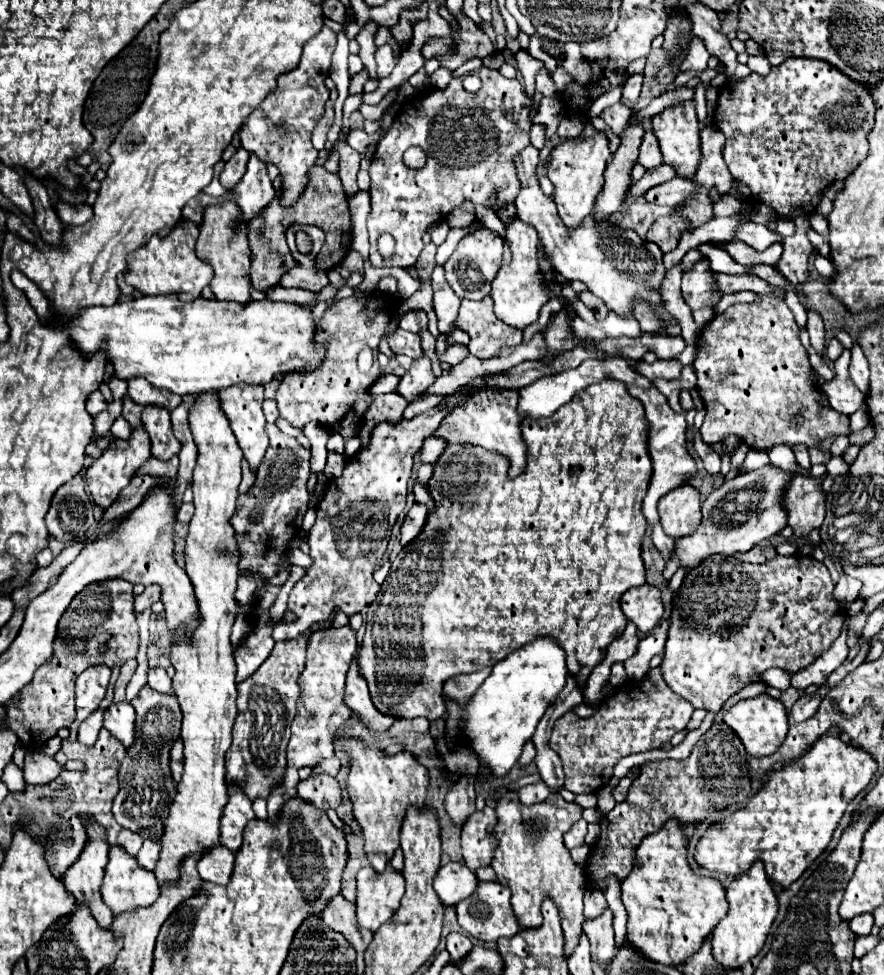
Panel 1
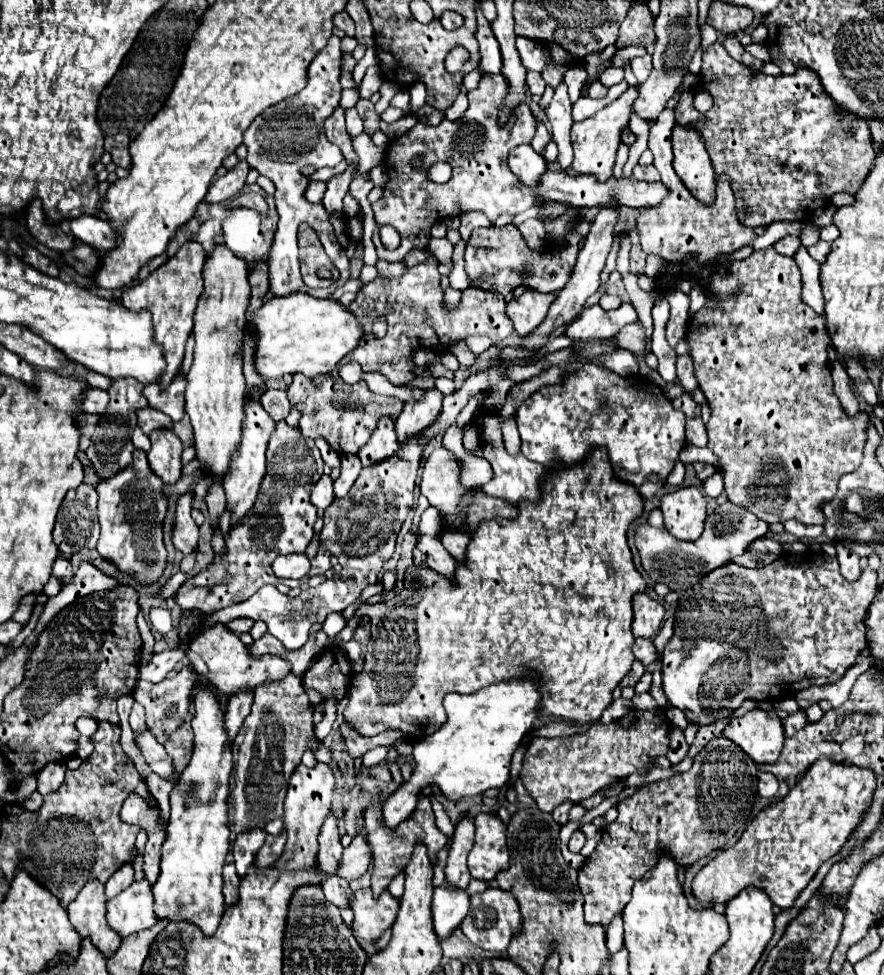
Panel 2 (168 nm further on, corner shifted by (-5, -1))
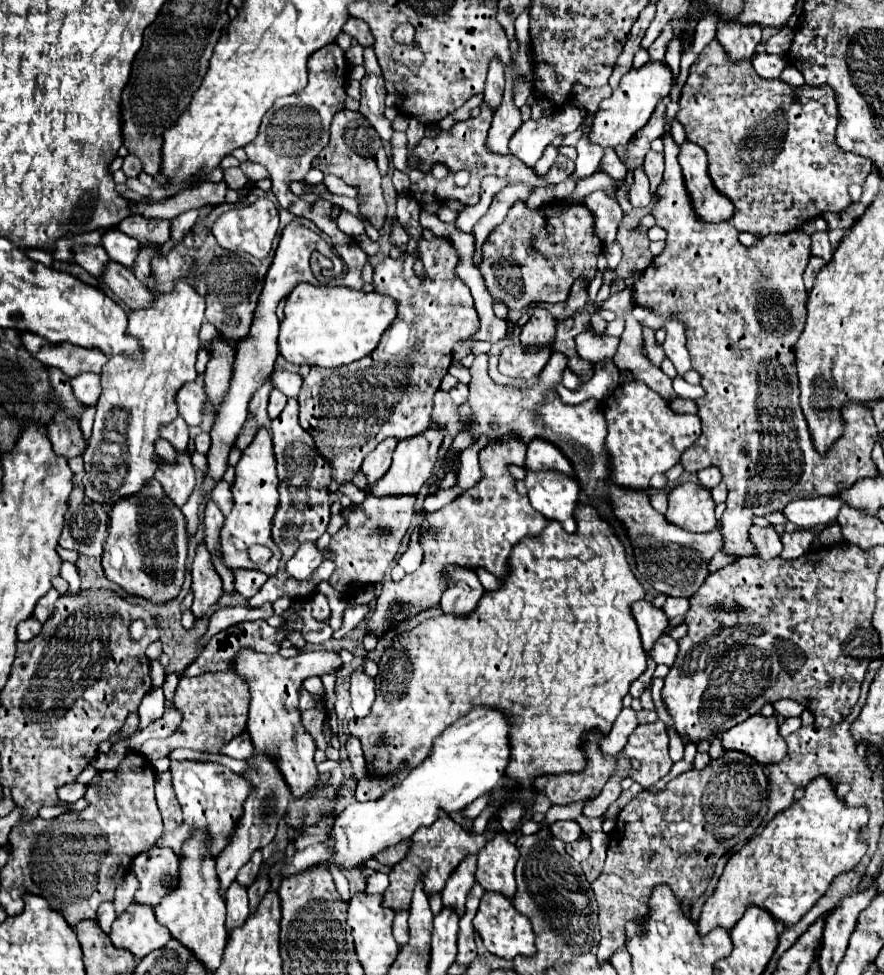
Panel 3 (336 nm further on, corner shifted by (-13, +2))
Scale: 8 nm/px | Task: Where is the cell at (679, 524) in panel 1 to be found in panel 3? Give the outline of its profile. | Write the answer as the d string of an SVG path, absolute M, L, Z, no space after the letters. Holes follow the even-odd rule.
M679 484L671 490L669 494L669 508L665 512L665 520L671 524L687 530L687 532L709 532L715 530L717 520L715 520L715 502L711 500L711 492L705 490L701 484Z

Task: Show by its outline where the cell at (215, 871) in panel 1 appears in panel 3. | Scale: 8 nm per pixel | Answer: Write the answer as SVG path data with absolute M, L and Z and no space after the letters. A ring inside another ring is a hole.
M237 882L231 884L231 888L227 890L227 934L231 934L231 930L241 928L245 924L249 916L249 906L247 906L247 888L239 886Z

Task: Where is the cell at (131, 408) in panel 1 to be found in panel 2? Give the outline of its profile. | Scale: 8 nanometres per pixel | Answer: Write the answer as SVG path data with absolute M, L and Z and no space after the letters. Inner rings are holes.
M145 407L145 409L137 411L137 425L141 427L141 431L145 435L149 435L153 429L159 429L159 427L171 429L173 421L171 421L171 417L165 417L165 413L161 413L153 407Z

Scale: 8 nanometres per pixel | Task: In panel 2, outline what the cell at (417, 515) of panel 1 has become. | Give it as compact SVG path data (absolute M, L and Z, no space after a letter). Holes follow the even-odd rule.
M421 535L413 547L413 561L415 565L425 563L427 567L435 569L445 577L453 577L453 571L455 571L455 559L443 547L439 537Z

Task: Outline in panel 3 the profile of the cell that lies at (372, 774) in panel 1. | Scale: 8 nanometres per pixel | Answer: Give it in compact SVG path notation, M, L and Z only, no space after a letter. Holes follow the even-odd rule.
M441 814L441 818L429 826L429 828L419 828L417 834L413 834L413 848L409 852L409 856L393 866L393 872L389 874L389 888L383 894L383 904L395 912L407 910L409 902L411 902L411 894L417 886L417 882L421 880L425 886L427 896L433 894L441 894L445 888L447 878L453 874L453 870L461 864L463 858L477 854L483 846L487 844L485 836L471 836L469 832L465 832L459 824L455 824L449 816Z

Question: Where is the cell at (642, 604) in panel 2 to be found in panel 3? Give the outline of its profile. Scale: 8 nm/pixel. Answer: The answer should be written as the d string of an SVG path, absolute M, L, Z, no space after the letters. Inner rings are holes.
M647 600L635 602L631 606L631 612L639 626L643 648L645 648L645 652L649 652L653 648L653 644L657 642L657 638L663 634L663 630L669 626L669 620L661 608L651 606Z

